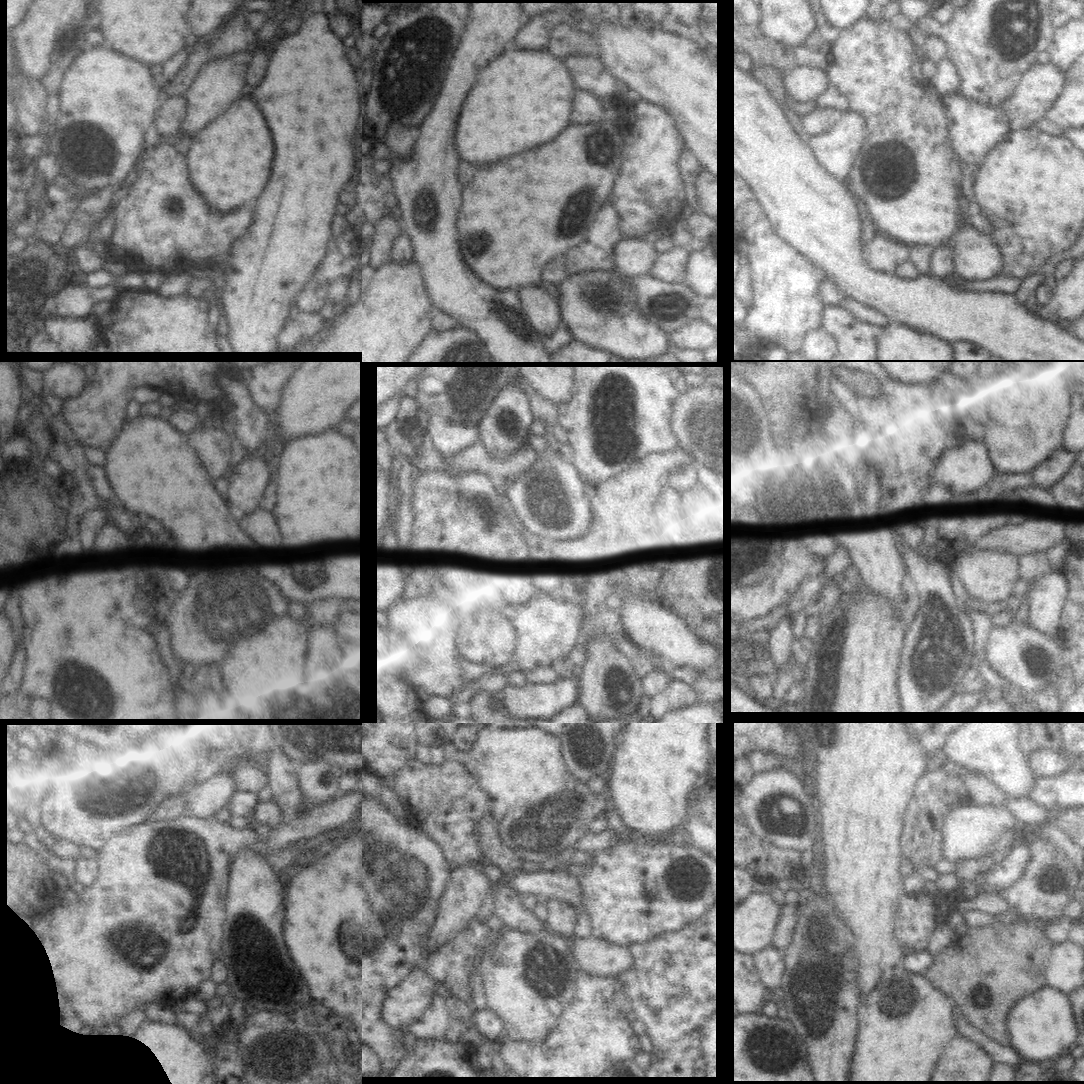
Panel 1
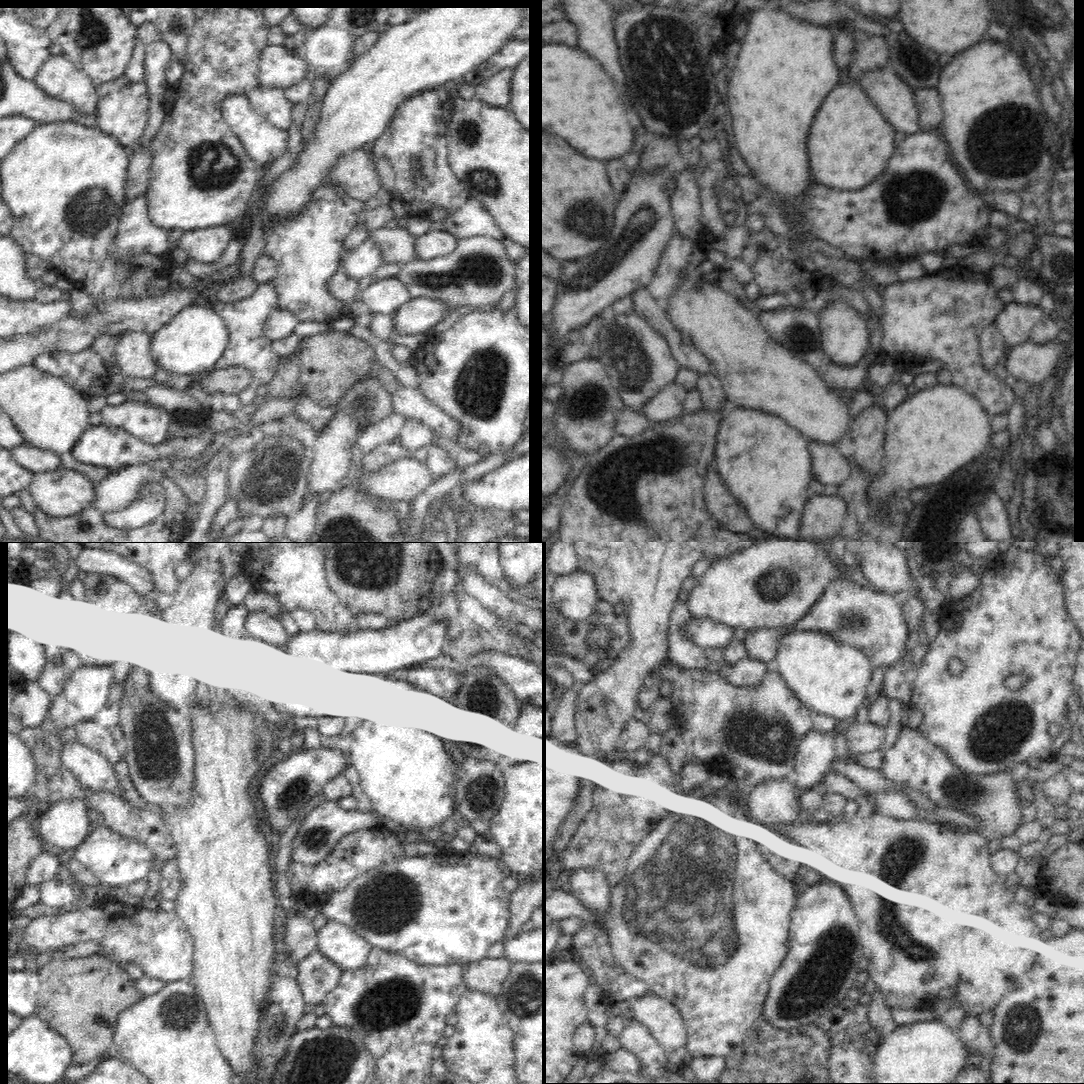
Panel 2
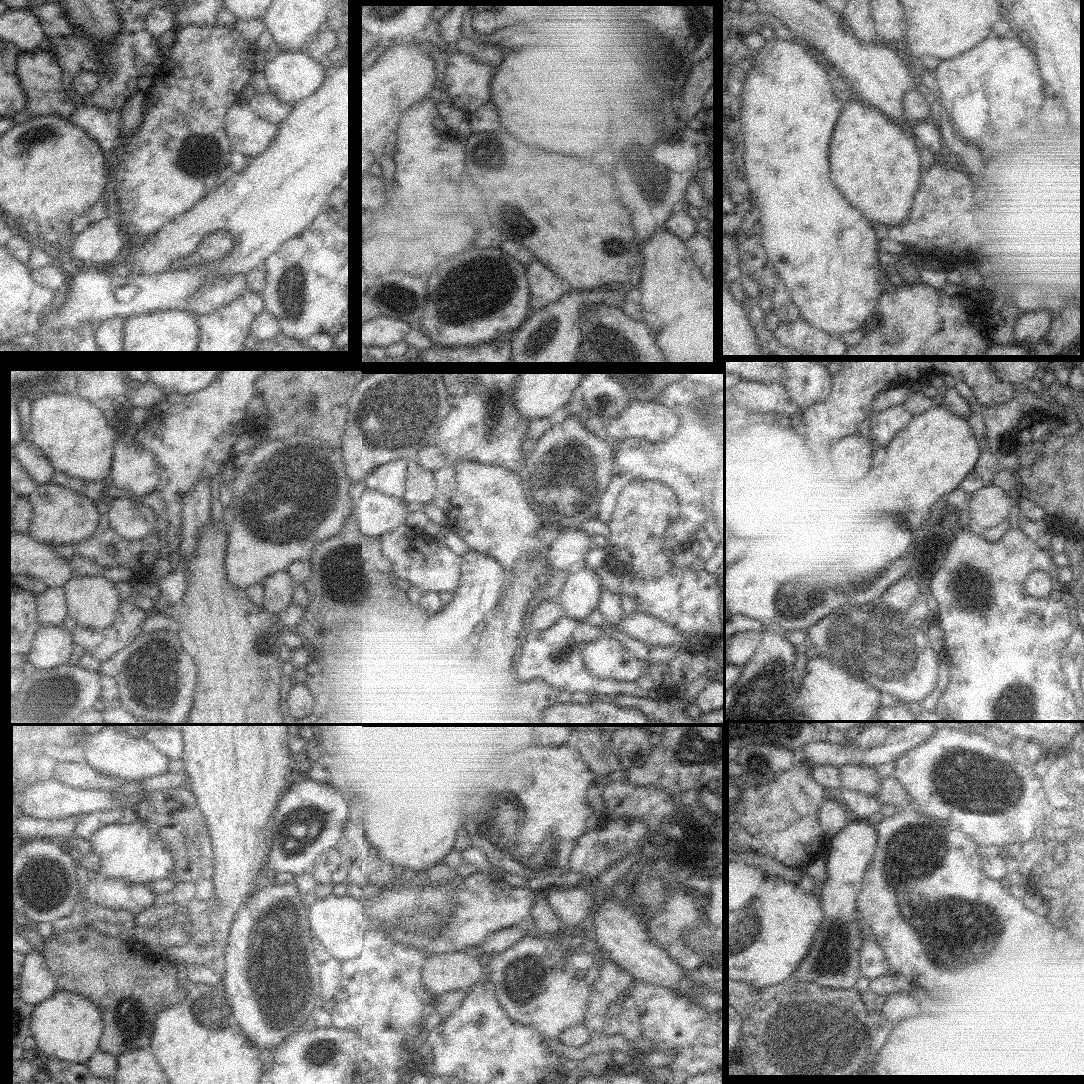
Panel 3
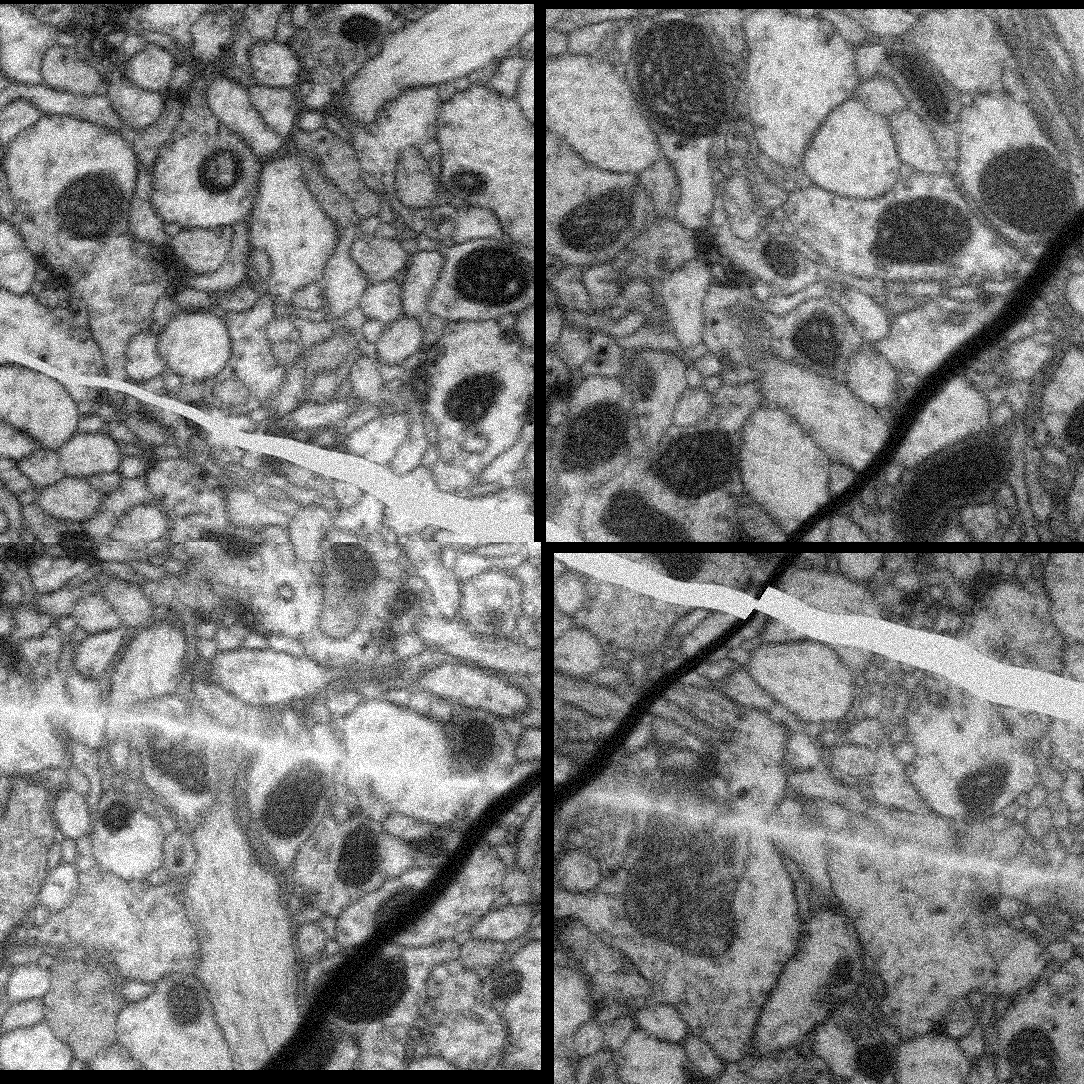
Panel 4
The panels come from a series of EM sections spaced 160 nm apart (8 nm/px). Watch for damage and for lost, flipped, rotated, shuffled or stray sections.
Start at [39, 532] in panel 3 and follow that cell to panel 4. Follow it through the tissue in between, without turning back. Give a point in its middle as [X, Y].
[74, 499]

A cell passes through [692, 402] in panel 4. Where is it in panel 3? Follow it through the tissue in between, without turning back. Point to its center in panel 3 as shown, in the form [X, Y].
[644, 419]

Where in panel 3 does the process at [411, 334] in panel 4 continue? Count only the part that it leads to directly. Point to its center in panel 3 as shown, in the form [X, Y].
[472, 297]

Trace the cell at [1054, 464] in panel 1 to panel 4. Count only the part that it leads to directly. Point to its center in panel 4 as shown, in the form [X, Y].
[44, 467]

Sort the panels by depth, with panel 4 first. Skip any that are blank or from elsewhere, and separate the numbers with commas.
4, 2, 1, 3

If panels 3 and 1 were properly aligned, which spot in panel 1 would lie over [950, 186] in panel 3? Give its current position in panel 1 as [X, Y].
[144, 188]

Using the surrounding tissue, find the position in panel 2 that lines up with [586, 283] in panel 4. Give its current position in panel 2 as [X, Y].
[571, 275]

